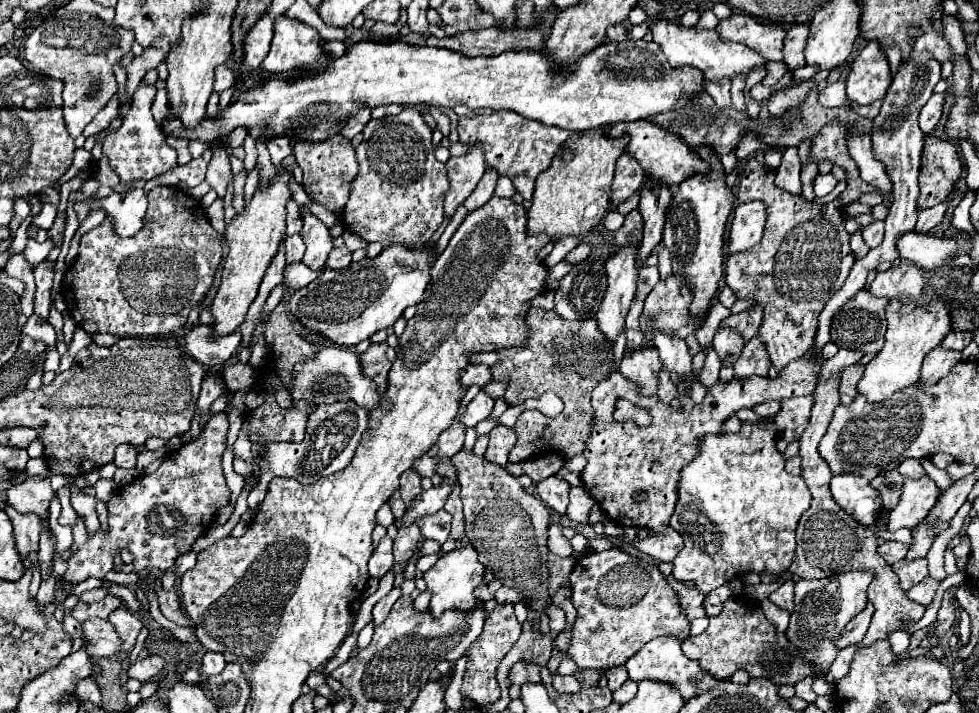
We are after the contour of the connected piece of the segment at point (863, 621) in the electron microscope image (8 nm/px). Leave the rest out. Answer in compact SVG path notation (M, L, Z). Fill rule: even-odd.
M868 601L864 611L862 611L860 615L856 615L856 617L850 621L848 629L844 629L844 637L840 637L840 641L836 641L836 643L840 645L840 649L844 649L844 647L848 647L848 645L854 645L854 643L860 643L860 641L864 639L873 613L874 606Z

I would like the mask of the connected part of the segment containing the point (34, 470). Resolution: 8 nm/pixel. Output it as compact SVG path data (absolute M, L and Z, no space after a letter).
M30 458L26 464L26 472L31 476L45 475L48 472L45 458Z

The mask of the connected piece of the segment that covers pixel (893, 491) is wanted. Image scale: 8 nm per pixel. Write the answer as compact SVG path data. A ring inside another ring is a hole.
M890 471L890 473L880 473L878 477L874 477L870 481L870 485L874 489L880 491L880 497L882 497L882 505L886 511L890 511L896 503L898 503L898 497L900 497L900 485L902 485L904 477L898 473L898 471Z

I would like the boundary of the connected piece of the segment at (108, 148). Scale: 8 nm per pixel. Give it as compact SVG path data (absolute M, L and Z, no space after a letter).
M140 85L134 93L132 109L128 111L128 115L122 121L122 127L116 133L112 133L110 137L106 137L106 141L102 145L102 153L110 159L112 169L120 175L122 181L132 181L132 179L148 181L148 179L154 179L154 177L170 171L172 167L176 167L176 151L166 145L166 137L150 113L154 95L156 95L156 87Z

